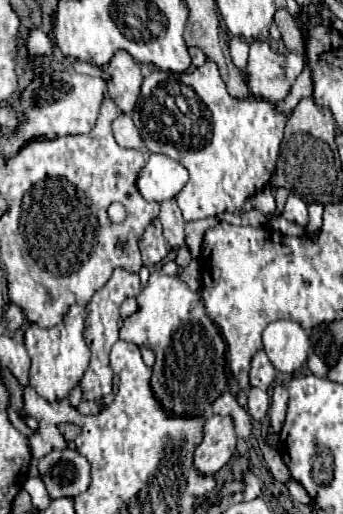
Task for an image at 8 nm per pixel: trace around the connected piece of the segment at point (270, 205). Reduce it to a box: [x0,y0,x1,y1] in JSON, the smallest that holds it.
[250,186,276,215]

